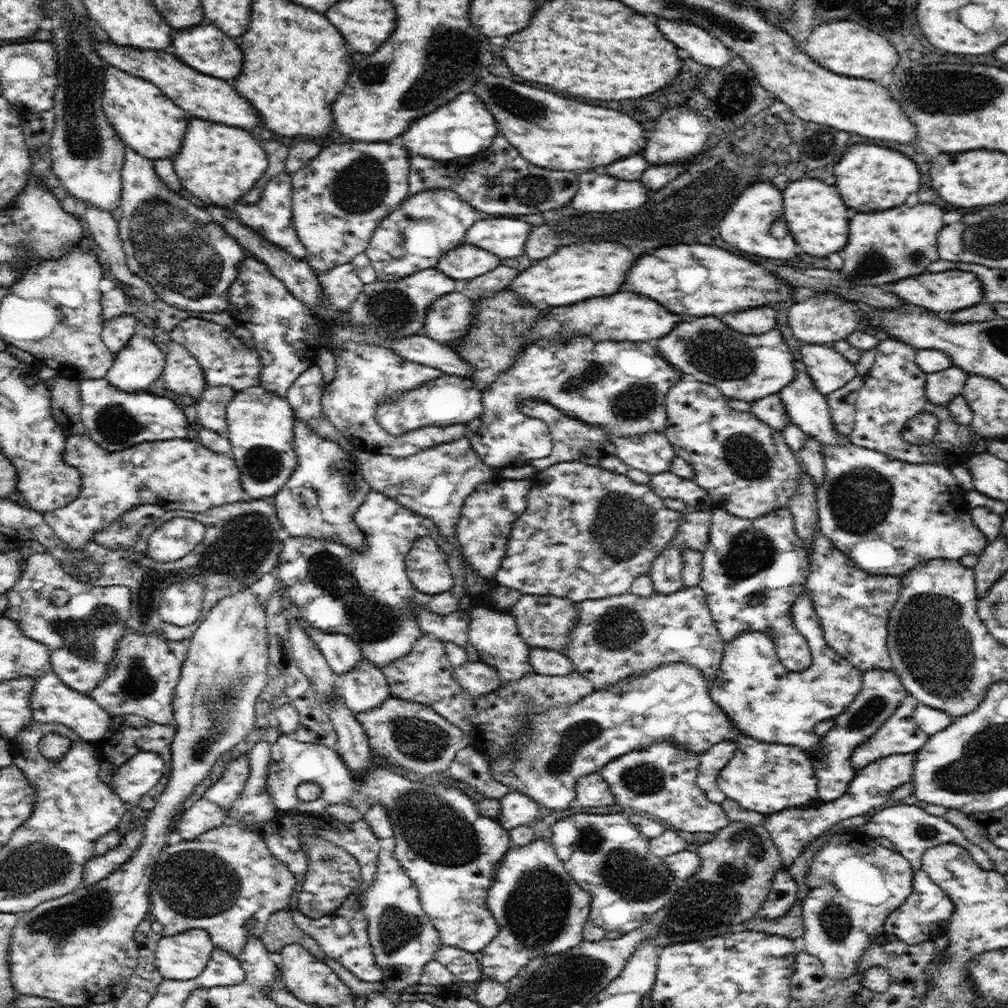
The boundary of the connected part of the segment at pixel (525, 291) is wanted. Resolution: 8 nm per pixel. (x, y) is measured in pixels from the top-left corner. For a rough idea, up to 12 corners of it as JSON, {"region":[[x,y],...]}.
{"region":[[616,242],[562,246],[509,284],[562,308],[610,296],[636,262]]}

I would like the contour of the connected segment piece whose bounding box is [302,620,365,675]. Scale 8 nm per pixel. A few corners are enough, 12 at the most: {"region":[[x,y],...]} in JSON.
{"region":[[302,620],[336,675],[365,658],[350,636],[328,634]]}

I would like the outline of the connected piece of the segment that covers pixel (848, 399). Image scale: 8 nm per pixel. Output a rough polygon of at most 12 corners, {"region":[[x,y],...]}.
{"region":[[865,376],[826,396],[833,427],[853,431],[856,396]]}

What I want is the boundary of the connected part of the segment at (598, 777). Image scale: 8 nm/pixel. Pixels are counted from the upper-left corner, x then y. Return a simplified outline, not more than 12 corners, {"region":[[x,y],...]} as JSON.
{"region":[[599,771],[577,780],[575,807],[584,811],[615,804]]}

